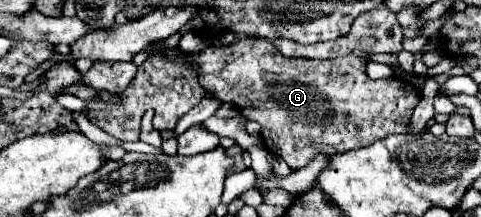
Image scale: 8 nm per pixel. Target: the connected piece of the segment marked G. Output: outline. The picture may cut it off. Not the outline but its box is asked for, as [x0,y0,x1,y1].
[188,37,420,169]

